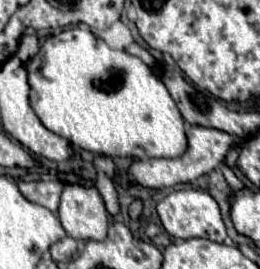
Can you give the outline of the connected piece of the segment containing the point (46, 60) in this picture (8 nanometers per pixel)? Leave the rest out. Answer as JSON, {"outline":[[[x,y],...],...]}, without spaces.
{"outline":[[[84,25],[64,29],[58,35],[52,35],[40,49],[40,53],[26,63],[28,81],[30,81],[30,101],[32,109],[46,129],[68,139],[74,147],[86,151],[108,155],[108,157],[178,157],[186,151],[186,133],[184,119],[172,101],[162,79],[144,65],[138,57],[110,49],[102,39],[94,37],[92,31]]]}

